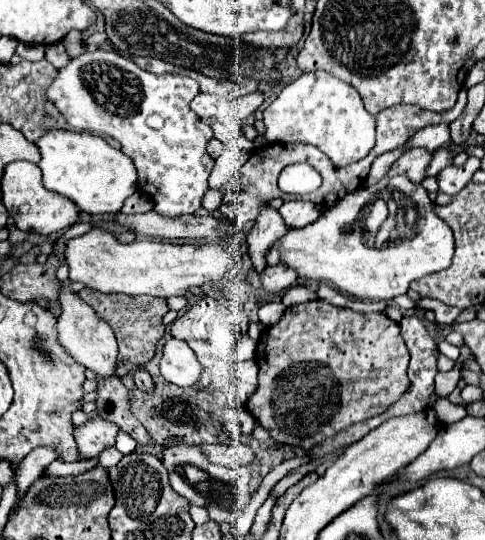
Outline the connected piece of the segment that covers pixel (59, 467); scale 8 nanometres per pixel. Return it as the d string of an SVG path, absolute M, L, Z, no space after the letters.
M91 458L85 462L59 462L59 460L55 460L45 468L45 474L47 476L69 476L69 474L87 472L93 466L97 466L97 458Z

